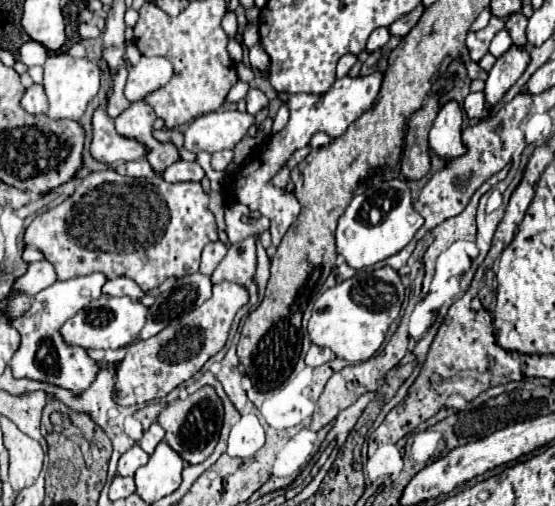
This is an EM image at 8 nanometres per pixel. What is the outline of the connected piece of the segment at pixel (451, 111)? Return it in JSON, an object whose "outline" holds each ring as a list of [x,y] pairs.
{"outline":[[[456,100],[446,102],[430,130],[430,148],[444,160],[464,154],[462,144],[462,110]]]}

